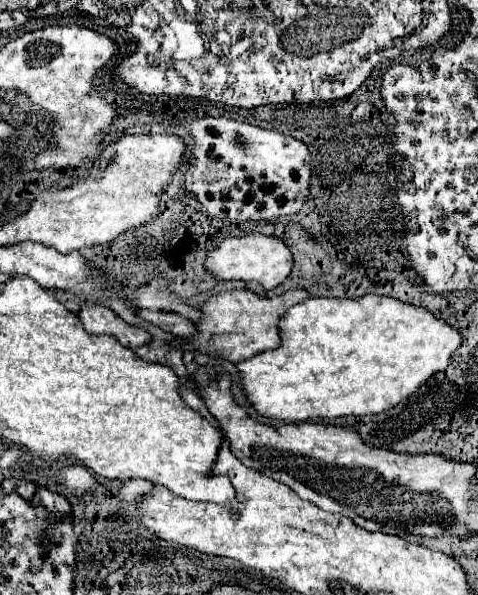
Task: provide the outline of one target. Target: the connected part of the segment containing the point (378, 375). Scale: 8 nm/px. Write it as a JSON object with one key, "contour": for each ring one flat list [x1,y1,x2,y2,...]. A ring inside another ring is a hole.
{"contour":[[368,293,368,295,356,297,356,299,350,299,350,297,342,297,342,299,338,299,338,297,310,297,304,303,290,307,286,311,286,315,280,319,278,327,282,329,282,345,274,351,264,351,264,353,254,355,252,359,238,363,238,369,242,373,242,389,248,395,254,409,258,413,262,413,264,417,282,419,282,421,290,421,290,423,310,421,312,417,314,419,334,419,334,417,342,417,342,415,382,413,382,411,394,407,396,403,400,403,402,399,414,395,414,391,418,391,418,387,422,387,422,383,426,383,426,379,430,379,430,375,434,375,438,371,446,371,446,367,450,363,450,355,462,345,460,329,434,317,426,307,410,305,410,303,404,303,404,301,394,299,390,295,376,295,376,293]]}

